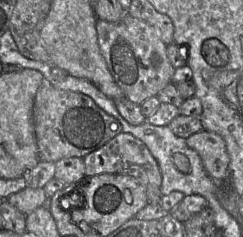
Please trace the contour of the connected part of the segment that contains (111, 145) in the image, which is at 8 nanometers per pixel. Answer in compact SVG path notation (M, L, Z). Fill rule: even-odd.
M120 133L101 148L86 155L84 158L85 176L92 177L100 174L121 174L135 178L144 186L148 204L160 204L162 174L159 165L148 147L138 138L128 133Z

